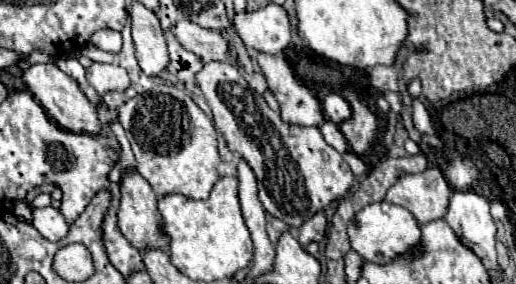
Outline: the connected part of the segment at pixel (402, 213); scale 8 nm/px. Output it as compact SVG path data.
M376 201L366 205L348 223L350 245L366 261L378 261L378 263L390 261L390 257L396 257L398 253L406 253L410 245L418 245L418 237L420 237L420 227L414 215L408 209L386 201Z

